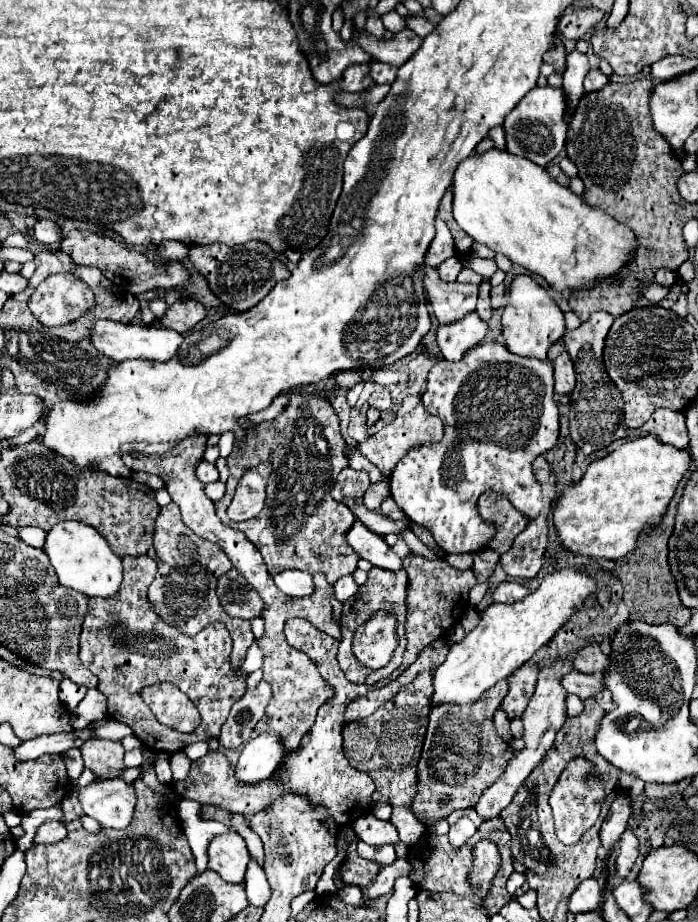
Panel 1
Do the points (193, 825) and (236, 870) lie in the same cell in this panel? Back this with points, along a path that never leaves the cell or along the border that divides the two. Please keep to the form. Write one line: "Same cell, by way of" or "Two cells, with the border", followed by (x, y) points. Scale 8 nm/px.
Two cells, with the border (209, 870), (209, 857), (207, 854), (207, 850), (210, 843), (212, 842), (212, 839), (214, 837), (217, 837), (218, 835), (226, 834), (230, 829)

